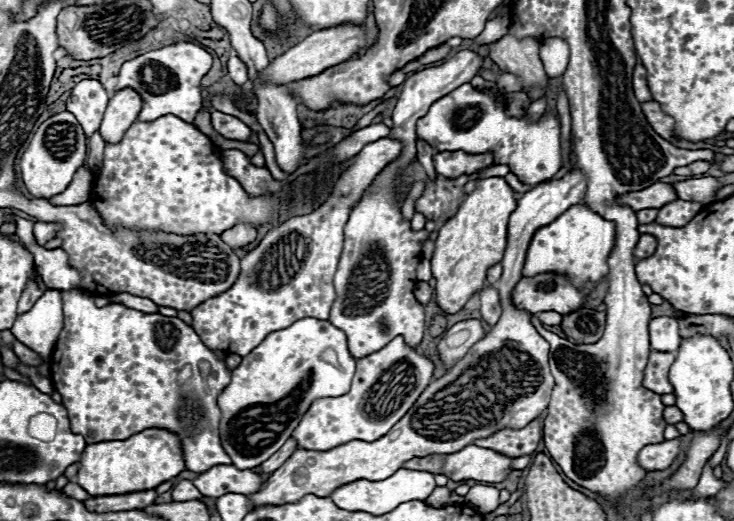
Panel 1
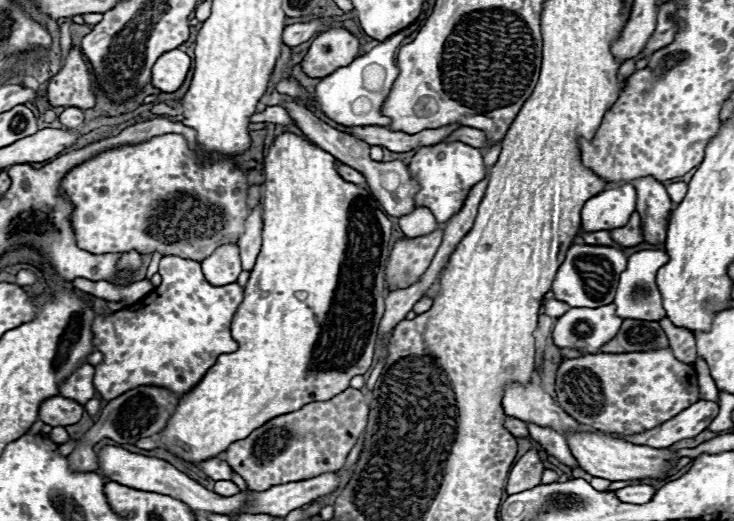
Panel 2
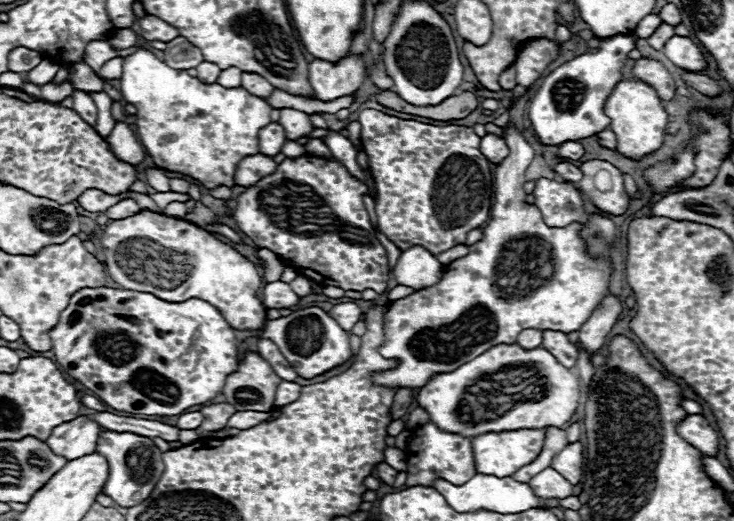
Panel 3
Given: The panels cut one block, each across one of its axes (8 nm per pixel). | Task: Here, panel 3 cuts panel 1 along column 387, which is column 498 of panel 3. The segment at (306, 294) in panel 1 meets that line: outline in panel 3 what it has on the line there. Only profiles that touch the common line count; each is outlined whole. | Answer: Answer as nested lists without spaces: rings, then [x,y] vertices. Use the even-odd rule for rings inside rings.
[[[486,134],[480,142],[480,150],[482,154],[492,162],[492,164],[500,164],[504,162],[504,158],[508,158],[510,150],[506,146],[506,142],[494,134]]]

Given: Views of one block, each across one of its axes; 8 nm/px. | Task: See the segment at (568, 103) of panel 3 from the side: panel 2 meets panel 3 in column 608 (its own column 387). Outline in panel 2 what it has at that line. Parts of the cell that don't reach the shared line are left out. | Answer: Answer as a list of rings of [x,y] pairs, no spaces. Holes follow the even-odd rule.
[[[392,34],[390,38],[382,40],[378,46],[374,46],[370,52],[366,52],[364,56],[356,58],[352,64],[338,68],[336,72],[328,74],[326,78],[322,78],[316,84],[314,90],[314,102],[320,104],[322,112],[342,124],[342,126],[388,126],[390,118],[380,114],[380,106],[386,100],[396,76],[398,76],[398,68],[396,68],[396,60],[394,60],[394,52],[398,48],[396,42],[402,42],[402,34]]]

